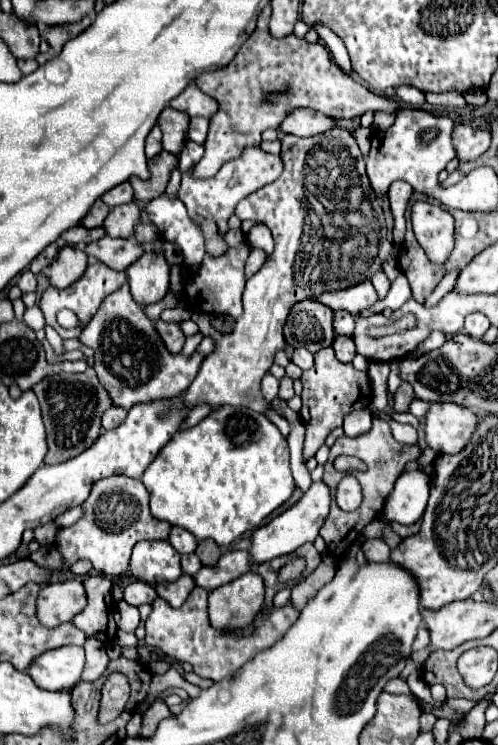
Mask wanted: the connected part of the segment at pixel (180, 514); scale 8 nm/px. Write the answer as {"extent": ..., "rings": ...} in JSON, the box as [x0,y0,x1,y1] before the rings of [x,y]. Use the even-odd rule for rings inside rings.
{"extent":[142,406,296,548],"rings":[[[232,406],[212,410],[200,424],[178,430],[160,450],[158,458],[146,468],[142,482],[150,492],[150,512],[154,518],[180,526],[198,540],[212,538],[222,548],[232,546],[246,532],[256,530],[296,488],[290,470],[288,442],[280,430],[264,414]]]}

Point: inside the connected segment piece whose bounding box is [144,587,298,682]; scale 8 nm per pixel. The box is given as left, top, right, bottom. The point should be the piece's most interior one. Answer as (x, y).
(185, 634)

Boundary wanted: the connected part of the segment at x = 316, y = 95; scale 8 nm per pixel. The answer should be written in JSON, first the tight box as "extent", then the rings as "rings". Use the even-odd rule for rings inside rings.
{"extent":[192,6,400,178],"rings":[[[266,6],[258,18],[258,26],[254,30],[254,34],[244,42],[244,46],[238,50],[236,58],[226,66],[226,68],[220,68],[218,72],[208,72],[208,74],[200,74],[196,78],[196,86],[206,92],[208,96],[216,98],[218,104],[220,104],[220,112],[216,116],[210,118],[210,132],[208,132],[208,138],[204,142],[204,156],[202,160],[192,168],[192,176],[194,178],[210,178],[210,176],[216,176],[216,172],[222,168],[222,164],[230,162],[232,158],[238,158],[246,148],[250,146],[260,146],[260,134],[268,128],[278,128],[282,118],[292,112],[294,108],[312,108],[312,110],[318,110],[330,118],[336,120],[350,119],[354,116],[362,116],[364,112],[386,112],[386,114],[396,114],[400,108],[400,102],[394,100],[394,98],[382,98],[378,94],[372,94],[370,90],[366,90],[356,78],[348,76],[346,72],[342,72],[328,48],[320,42],[316,44],[310,44],[302,38],[296,38],[294,34],[278,40],[278,38],[272,38],[270,32],[268,32],[268,20],[270,20],[270,12],[272,8]]]}

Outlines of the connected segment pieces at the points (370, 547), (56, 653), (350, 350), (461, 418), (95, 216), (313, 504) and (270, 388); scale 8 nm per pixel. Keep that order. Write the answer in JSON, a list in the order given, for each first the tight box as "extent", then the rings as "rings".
[{"extent":[362,538,390,562],"rings":[[[374,538],[374,540],[364,540],[362,552],[364,552],[366,558],[372,560],[372,562],[384,562],[384,560],[390,558],[390,548],[386,546],[384,540],[378,540],[378,538]]]},{"extent":[28,646,86,690],"rings":[[[62,646],[50,652],[44,652],[28,668],[28,674],[40,688],[64,690],[74,688],[80,682],[86,656],[80,646]]]},{"extent":[332,336,356,362],"rings":[[[336,336],[332,348],[336,350],[336,358],[340,362],[352,362],[352,358],[356,356],[356,348],[354,348],[354,340],[350,336]]]},{"extent":[424,402,478,454],"rings":[[[434,402],[424,420],[426,444],[436,454],[458,454],[470,440],[476,424],[478,416],[470,408]]]},{"extent":[82,200,110,228],"rings":[[[96,200],[94,202],[94,206],[90,208],[90,212],[82,218],[82,226],[86,226],[86,228],[96,228],[96,226],[102,226],[104,224],[104,220],[106,220],[106,216],[108,216],[108,212],[110,212],[110,208],[102,202],[102,200]]]},{"extent":[250,480,330,564],"rings":[[[322,480],[312,482],[312,486],[302,494],[302,498],[294,506],[290,506],[286,512],[282,512],[280,516],[270,520],[264,528],[258,528],[252,534],[252,548],[250,548],[250,554],[254,556],[252,564],[262,564],[276,556],[292,554],[304,542],[314,542],[328,512],[330,512],[330,490]]]},{"extent":[261,373,278,402],"rings":[[[267,373],[261,381],[261,391],[266,402],[274,402],[278,396],[278,379]]]}]

